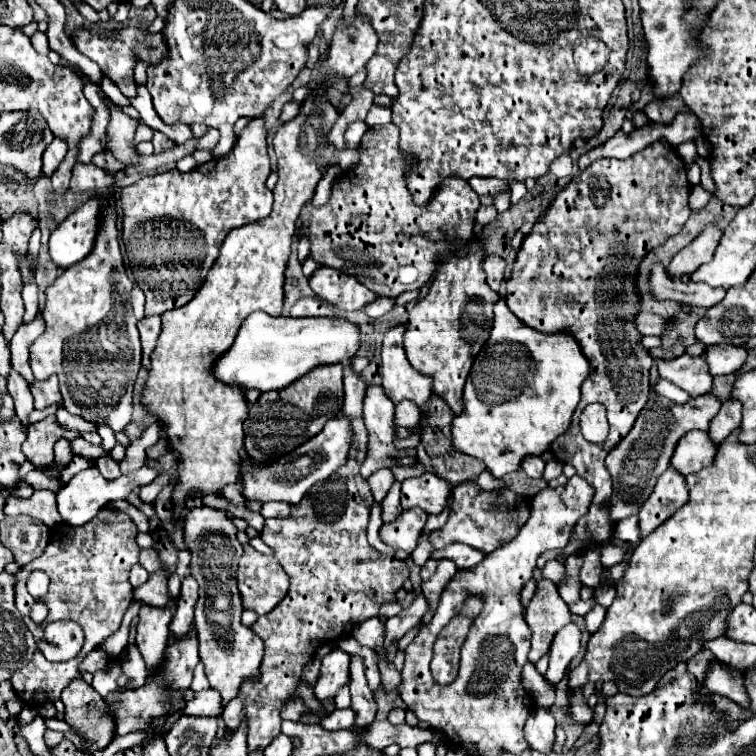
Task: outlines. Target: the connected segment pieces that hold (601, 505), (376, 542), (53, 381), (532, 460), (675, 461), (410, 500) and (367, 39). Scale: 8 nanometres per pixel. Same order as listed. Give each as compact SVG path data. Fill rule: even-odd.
M658 140L658 144L652 144L650 148L632 154L626 160L602 158L590 164L590 168L582 170L582 174L576 180L572 180L562 192L558 192L556 200L546 212L546 218L534 224L532 232L526 236L518 252L512 276L506 282L508 308L526 326L544 334L568 332L570 336L576 338L576 342L582 348L582 354L590 360L590 374L586 382L582 382L580 406L574 412L570 428L562 436L558 436L558 440L554 440L550 452L558 462L574 466L578 476L582 476L596 490L588 514L576 524L572 532L574 536L590 540L594 544L606 544L614 536L614 524L608 518L612 478L604 466L604 458L608 456L610 448L614 448L614 444L618 444L618 440L622 440L622 436L630 432L636 416L646 406L650 396L648 370L654 358L650 356L650 350L642 346L640 342L642 334L634 324L636 316L640 314L640 294L636 286L638 266L650 250L662 246L670 236L678 234L684 228L690 216L690 208L688 208L690 188L692 186L686 178L686 164L682 162L676 148L666 144L666 140ZM592 402L602 404L608 412L610 432L608 438L600 444L592 444L584 440L578 424L584 406Z
M374 504L370 514L370 524L368 524L368 542L380 552L388 552L390 548L380 540L380 528L382 528L382 506Z
M52 376L46 382L32 382L30 384L32 396L34 396L34 408L42 410L50 404L62 404L62 396L58 390L58 378Z
M528 456L528 458L522 462L522 470L524 470L530 478L542 478L544 466L546 466L546 462L544 462L542 458L536 458L536 456Z
M686 432L682 440L678 440L672 456L672 466L682 476L694 474L714 460L714 444L706 440L706 432Z
M432 472L402 482L402 508L422 508L426 514L440 514L446 508L450 486Z
M356 16L354 24L348 28L344 22L338 22L334 32L334 40L328 52L326 62L322 64L324 74L340 74L352 76L366 66L366 62L374 56L378 46L378 36L374 28L370 28L370 20Z

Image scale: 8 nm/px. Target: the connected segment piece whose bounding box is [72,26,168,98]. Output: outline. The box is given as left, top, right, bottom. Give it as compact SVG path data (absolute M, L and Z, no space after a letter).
M124 26L120 30L90 30L90 28L78 28L72 34L72 42L76 44L76 48L88 56L90 60L94 60L102 74L106 78L110 78L118 90L126 96L126 98L134 98L136 96L136 82L134 82L134 66L138 60L146 62L148 66L156 66L162 56L166 58L166 38L162 32L148 32L146 28L134 28L134 26Z

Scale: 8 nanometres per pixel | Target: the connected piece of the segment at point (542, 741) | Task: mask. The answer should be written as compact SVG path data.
M536 704L536 710L532 710L530 720L526 722L526 728L524 728L528 746L532 750L550 754L554 744L554 726L556 726L554 716L548 710L544 710L540 704Z

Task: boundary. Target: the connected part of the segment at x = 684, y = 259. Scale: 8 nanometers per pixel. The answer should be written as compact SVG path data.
M706 224L704 230L674 256L668 268L670 276L678 280L682 274L692 274L700 264L710 262L720 238L722 238L722 230L716 224Z

